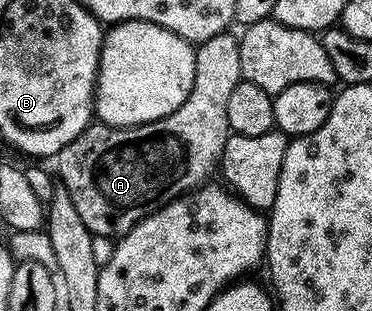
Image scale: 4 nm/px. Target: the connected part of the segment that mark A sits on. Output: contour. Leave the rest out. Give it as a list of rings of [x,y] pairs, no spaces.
[[[225,30],[214,34],[214,38],[204,41],[203,44],[196,48],[196,65],[194,66],[194,86],[190,90],[190,94],[186,98],[186,102],[182,102],[182,106],[178,106],[178,110],[174,110],[166,118],[155,120],[149,124],[139,124],[133,128],[111,128],[109,124],[101,124],[93,122],[88,125],[88,129],[82,134],[78,134],[78,138],[74,138],[74,142],[70,142],[62,151],[57,152],[54,157],[55,175],[58,177],[59,183],[66,186],[66,190],[70,190],[70,202],[74,202],[74,206],[78,209],[78,218],[82,218],[82,222],[86,222],[86,226],[91,230],[93,237],[111,236],[119,238],[130,231],[134,225],[144,216],[149,216],[151,212],[156,212],[162,206],[166,206],[172,200],[177,200],[203,185],[204,180],[213,171],[217,171],[220,159],[224,153],[224,147],[232,132],[230,126],[230,118],[226,115],[226,110],[230,103],[230,94],[234,90],[234,86],[238,86],[242,79],[240,74],[240,41],[235,35],[231,36],[231,31]]]

